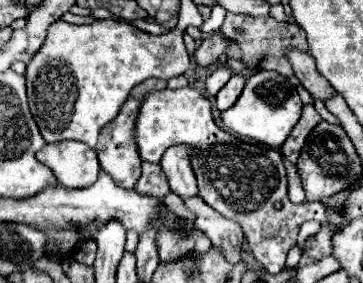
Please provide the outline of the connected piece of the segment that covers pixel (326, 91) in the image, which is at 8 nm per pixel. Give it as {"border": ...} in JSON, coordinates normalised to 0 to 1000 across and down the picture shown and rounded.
{"border":[[[799,166],[788,180],[793,194],[793,216],[810,244],[810,265],[826,279],[826,293],[860,329],[860,343],[876,343],[876,350],[898,350],[904,336],[915,336],[915,307],[909,293],[876,258],[871,244],[871,223],[860,208],[860,194],[837,187],[837,180],[821,180],[810,166]]]}

